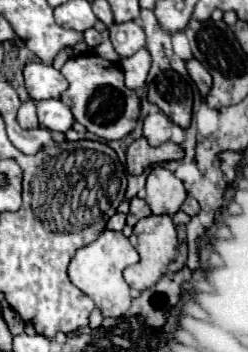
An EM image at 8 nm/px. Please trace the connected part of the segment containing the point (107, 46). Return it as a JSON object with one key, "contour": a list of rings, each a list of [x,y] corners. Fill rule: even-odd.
{"contour":[[[105,30],[103,34],[103,42],[95,48],[97,50],[97,54],[99,56],[103,56],[105,60],[111,60],[111,62],[119,62],[119,54],[113,50],[113,46],[111,46],[111,40],[109,40],[109,30]]]}

